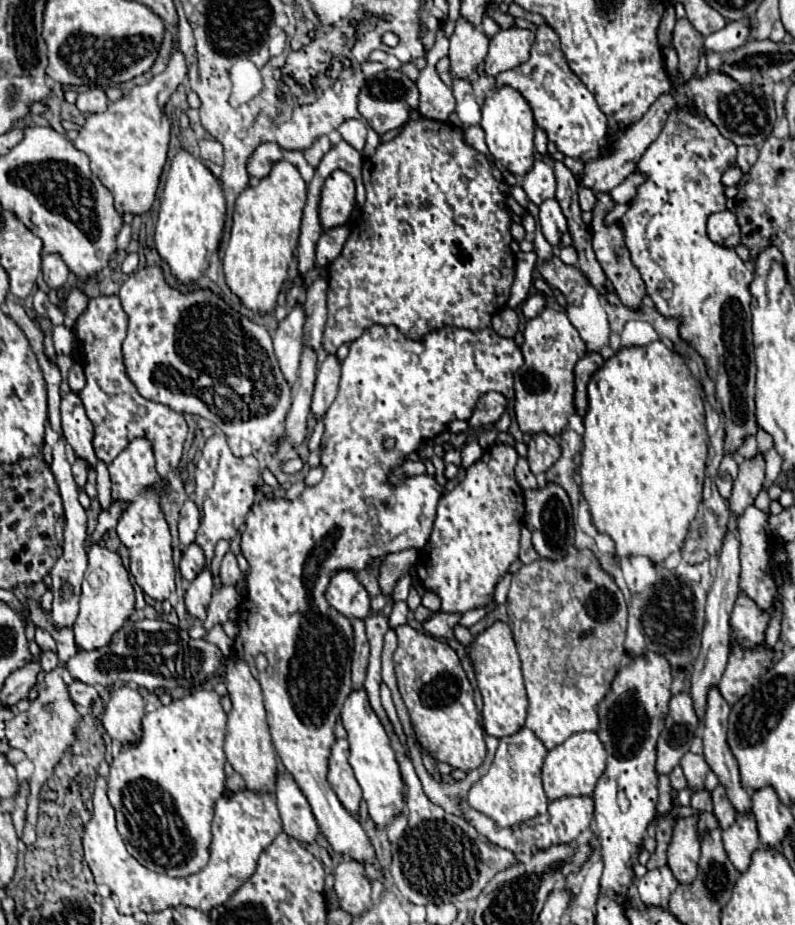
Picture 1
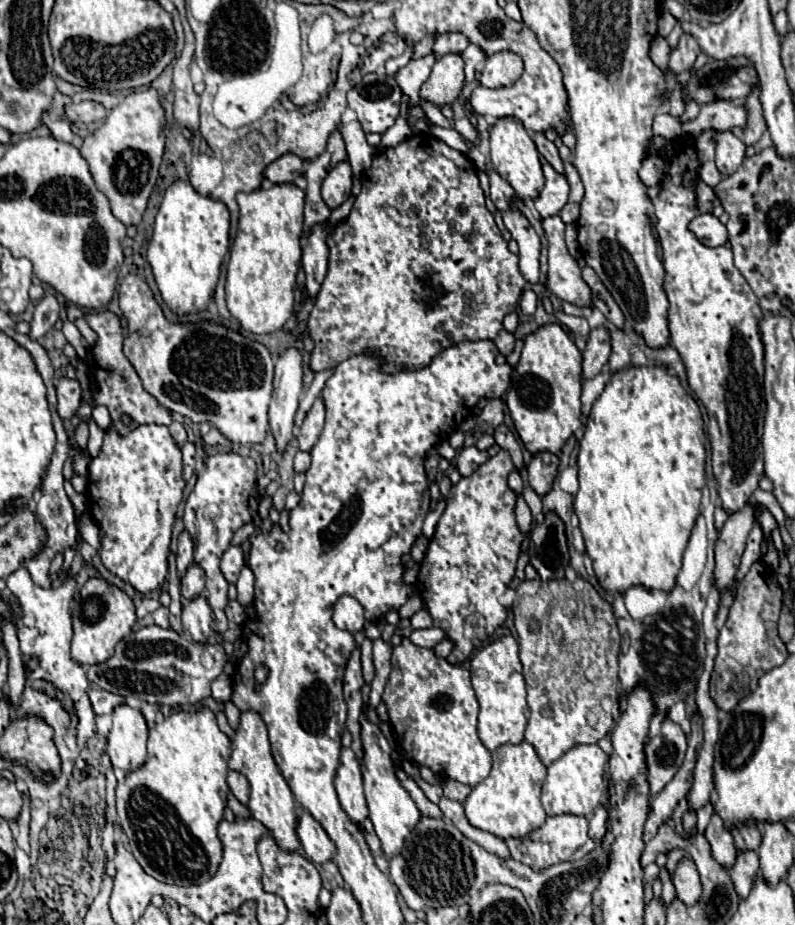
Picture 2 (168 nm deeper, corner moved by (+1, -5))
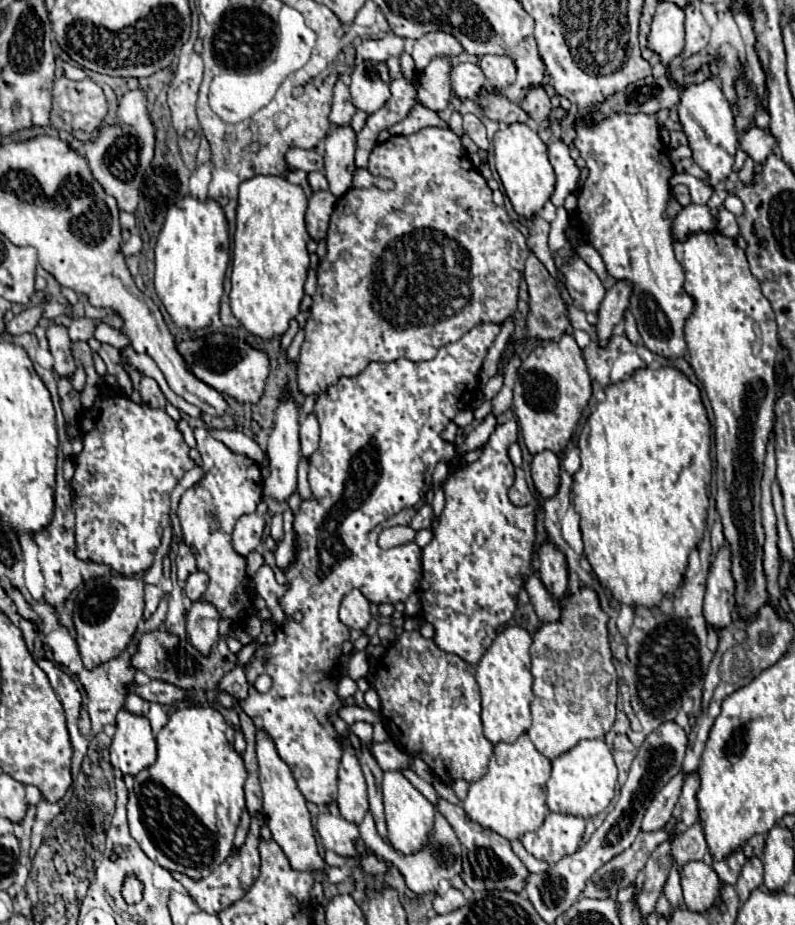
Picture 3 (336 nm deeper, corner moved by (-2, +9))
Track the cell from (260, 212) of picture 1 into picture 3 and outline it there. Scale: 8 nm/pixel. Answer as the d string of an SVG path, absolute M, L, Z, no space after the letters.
M254 176L240 184L240 198L236 208L236 234L233 238L230 308L240 326L262 340L282 336L300 312L300 302L304 298L304 282L310 266L306 250L310 236L304 222L306 206L308 198L302 192L302 188L290 184L282 176Z

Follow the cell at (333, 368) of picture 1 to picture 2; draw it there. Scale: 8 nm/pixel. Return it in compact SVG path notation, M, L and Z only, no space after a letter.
M321 396L313 402L311 410L307 412L303 424L301 424L301 430L299 430L299 448L301 450L311 450L321 434L321 428L323 428L323 422L325 422L325 402L321 400Z

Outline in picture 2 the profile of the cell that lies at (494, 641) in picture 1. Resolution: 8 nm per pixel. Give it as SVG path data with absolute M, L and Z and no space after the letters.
M503 636L471 656L471 682L481 706L479 738L487 750L495 750L501 744L523 742L529 708L525 700L525 680L517 652L517 640L513 636Z

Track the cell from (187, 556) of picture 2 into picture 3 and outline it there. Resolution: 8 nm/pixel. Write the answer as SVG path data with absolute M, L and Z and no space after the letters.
M180 542L180 548L178 548L178 554L176 554L176 568L178 568L178 580L180 584L184 584L184 580L188 578L188 574L196 572L196 560L194 560L194 554L192 550Z

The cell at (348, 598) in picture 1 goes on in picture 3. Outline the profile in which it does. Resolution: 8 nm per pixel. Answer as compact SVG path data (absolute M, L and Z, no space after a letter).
M352 590L340 606L340 620L354 630L366 630L372 614L370 614L370 602L364 598L360 590Z

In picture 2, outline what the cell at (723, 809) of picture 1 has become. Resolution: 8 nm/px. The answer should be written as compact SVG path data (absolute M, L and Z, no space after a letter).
M717 812L711 816L711 822L709 822L707 830L705 830L705 838L707 838L709 844L711 844L713 858L715 858L721 866L729 868L729 866L735 862L735 852L737 852L737 850L735 850L731 832L725 828L725 824L723 824L721 816L717 816Z

